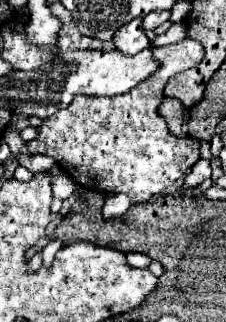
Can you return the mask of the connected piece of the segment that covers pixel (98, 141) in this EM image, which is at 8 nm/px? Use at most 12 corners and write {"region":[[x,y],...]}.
{"region":[[154,48],[152,78],[120,96],[76,96],[28,152],[76,184],[134,204],[198,162],[158,106],[204,50]]}

